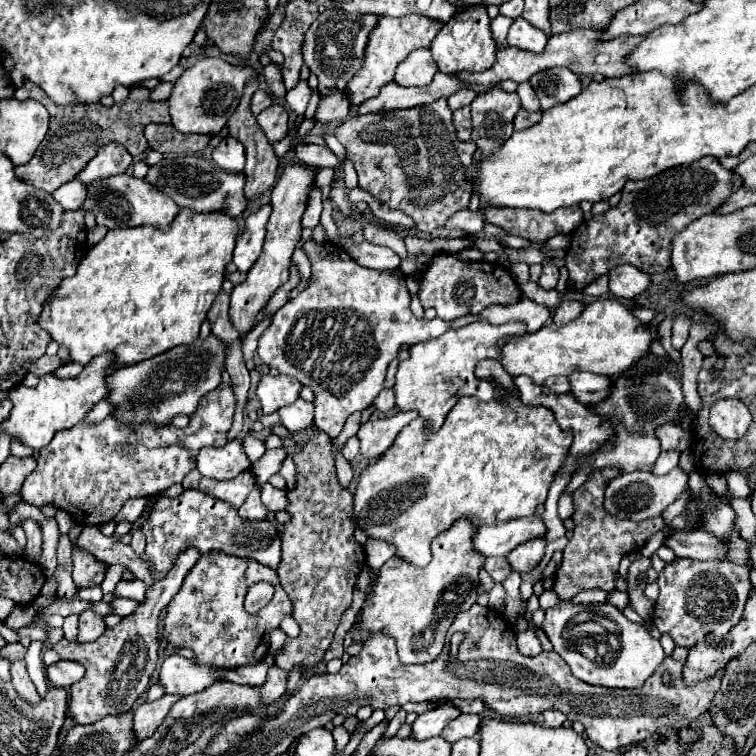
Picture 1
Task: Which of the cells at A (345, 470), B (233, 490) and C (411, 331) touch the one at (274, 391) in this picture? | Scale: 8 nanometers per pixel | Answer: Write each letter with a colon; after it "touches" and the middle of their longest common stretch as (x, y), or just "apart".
A: apart
B: apart
C: touches (292, 377)

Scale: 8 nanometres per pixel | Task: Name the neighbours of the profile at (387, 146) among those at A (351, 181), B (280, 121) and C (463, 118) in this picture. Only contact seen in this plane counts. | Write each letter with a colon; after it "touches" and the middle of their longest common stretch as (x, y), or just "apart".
A: touches (355, 170)
B: apart
C: touches (455, 130)

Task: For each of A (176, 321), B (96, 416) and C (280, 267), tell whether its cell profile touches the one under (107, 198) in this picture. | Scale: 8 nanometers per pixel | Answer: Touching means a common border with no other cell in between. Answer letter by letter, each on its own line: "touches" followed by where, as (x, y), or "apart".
A: touches (149, 225)
B: apart
C: apart

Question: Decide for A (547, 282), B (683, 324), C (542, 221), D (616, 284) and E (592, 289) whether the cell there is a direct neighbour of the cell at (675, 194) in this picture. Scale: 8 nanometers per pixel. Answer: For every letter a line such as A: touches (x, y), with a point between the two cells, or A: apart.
A: touches (544, 288)
B: apart
C: touches (575, 228)
D: touches (632, 265)
E: touches (593, 279)

